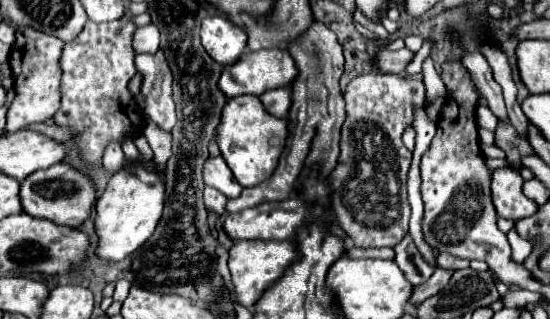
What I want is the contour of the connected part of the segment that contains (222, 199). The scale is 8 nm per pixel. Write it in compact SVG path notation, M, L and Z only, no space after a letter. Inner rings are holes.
M206 186L204 188L204 202L206 202L206 210L212 214L218 214L220 218L226 216L226 202L228 198L224 194L220 194L218 190Z

